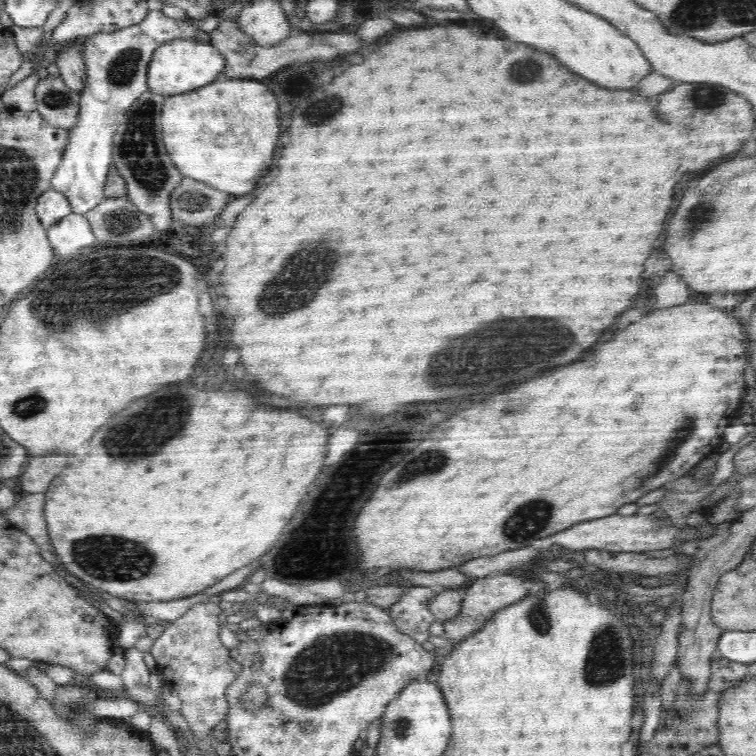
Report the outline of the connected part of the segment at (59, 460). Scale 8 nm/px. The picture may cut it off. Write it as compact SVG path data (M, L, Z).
M64 454L29 456L19 484L26 492L45 493L52 478L56 478L66 466L68 458Z

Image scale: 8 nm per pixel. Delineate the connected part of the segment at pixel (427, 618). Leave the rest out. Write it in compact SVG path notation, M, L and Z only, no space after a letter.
M443 586L404 587L404 596L389 607L397 632L410 636L421 645L428 641L430 625L437 623L434 613L428 609L428 602L443 589Z

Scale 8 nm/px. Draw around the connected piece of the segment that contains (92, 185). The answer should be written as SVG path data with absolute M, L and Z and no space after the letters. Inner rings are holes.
M149 10L138 24L86 37L82 51L87 77L80 94L79 113L75 123L67 129L67 148L51 178L51 188L68 197L72 213L85 215L105 199L105 182L113 163L113 139L124 111L149 89L149 64L161 44L202 37L194 21L190 18L176 20L165 16L161 10Z

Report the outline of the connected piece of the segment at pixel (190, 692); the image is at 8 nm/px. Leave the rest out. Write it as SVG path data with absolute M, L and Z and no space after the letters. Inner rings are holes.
M217 600L198 602L180 618L166 625L150 652L157 663L156 671L162 673L164 681L180 697L179 712L196 739L210 736L211 728L226 721L229 713L227 689L237 674L228 665L231 659L230 650L220 640L220 630L225 624L223 617L227 612L227 606Z

